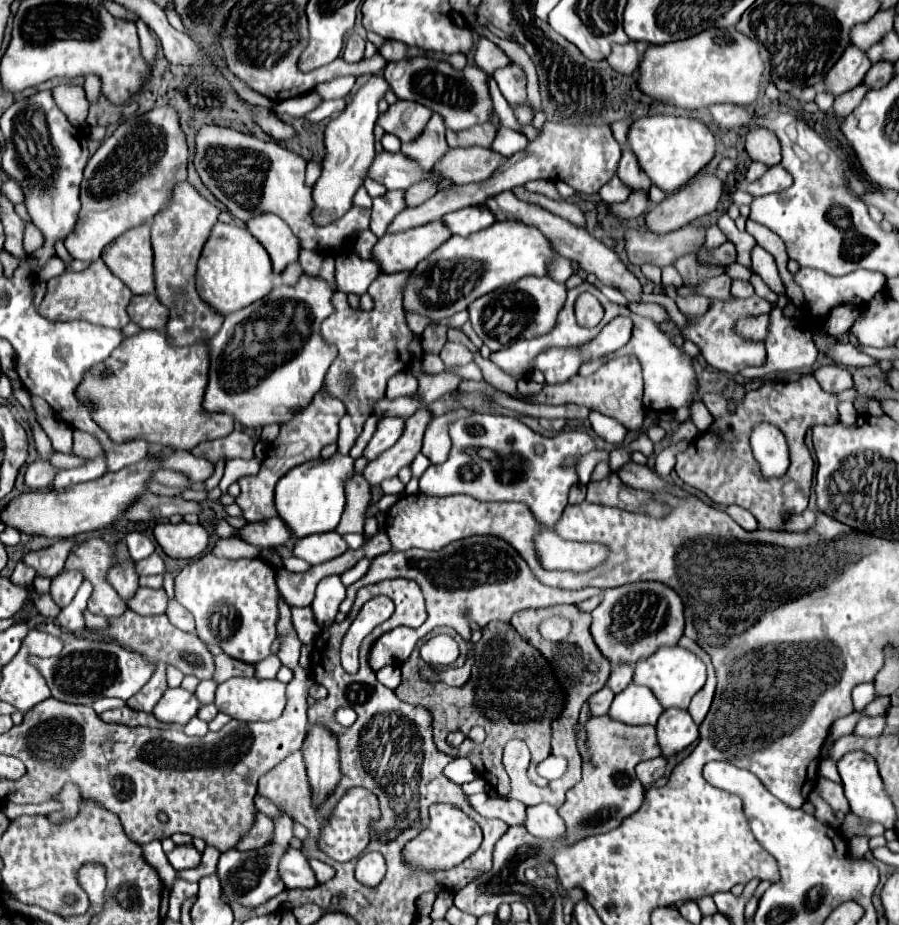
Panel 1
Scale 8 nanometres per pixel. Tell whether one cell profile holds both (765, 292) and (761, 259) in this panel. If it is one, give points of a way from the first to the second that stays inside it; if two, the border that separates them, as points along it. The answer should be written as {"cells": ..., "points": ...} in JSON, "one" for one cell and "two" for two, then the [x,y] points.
{"cells":"two","points":[[751,273],[759,275],[769,288],[779,295]]}

